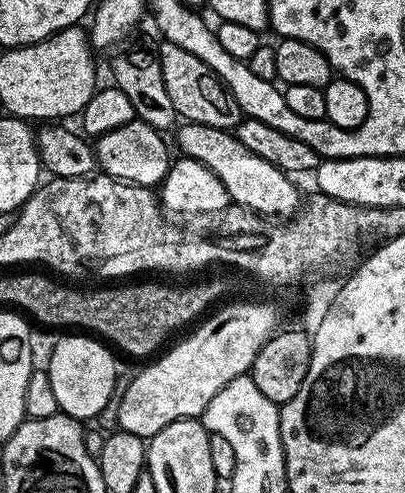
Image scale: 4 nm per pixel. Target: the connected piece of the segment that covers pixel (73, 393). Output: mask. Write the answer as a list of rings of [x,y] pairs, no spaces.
[[[67,333],[60,336],[53,349],[47,374],[52,380],[60,412],[78,421],[94,420],[107,405],[115,387],[119,368],[112,353],[102,340],[85,333]]]

